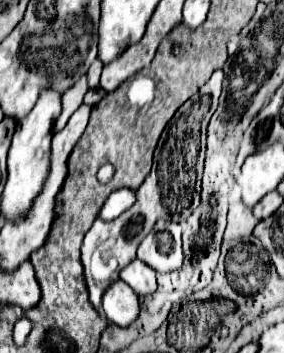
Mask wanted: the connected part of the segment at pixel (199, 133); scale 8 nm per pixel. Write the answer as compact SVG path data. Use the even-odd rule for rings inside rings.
M215 71L211 75L211 79L191 97L187 99L177 113L173 115L173 119L167 125L167 147L159 145L159 149L155 151L155 161L153 167L149 171L149 175L145 177L145 181L141 183L141 187L137 189L137 201L131 209L127 209L123 215L119 215L113 221L95 221L95 225L89 229L89 233L85 235L83 247L81 247L81 259L85 265L85 277L87 277L87 287L91 291L91 303L101 309L101 297L105 293L105 289L109 287L109 281L117 279L117 273L135 259L135 251L141 243L141 239L153 229L155 221L161 219L171 219L171 217L179 217L183 209L187 209L195 199L199 199L199 191L201 191L201 175L203 175L203 159L205 159L205 131L207 131L207 123L219 103L219 95L223 89L223 79L225 73L223 71ZM115 237L115 245L111 245L109 249L105 249L105 259L115 257L117 259L117 269L115 273L111 273L111 277L107 279L107 273L95 273L91 267L91 259L97 251L101 251L101 245L109 239Z

